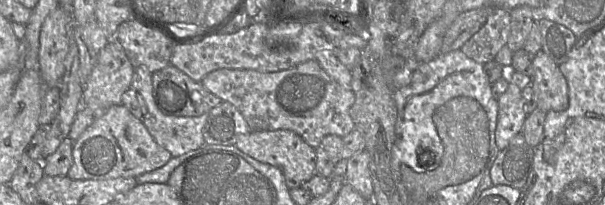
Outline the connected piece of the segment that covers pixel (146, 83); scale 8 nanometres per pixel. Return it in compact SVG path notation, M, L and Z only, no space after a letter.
M135 67L131 87L139 94L143 124L155 142L166 149L171 156L176 157L189 151L200 149L204 144L203 127L208 119L208 114L199 117L174 117L163 114L155 104L153 98L152 73L143 67Z

